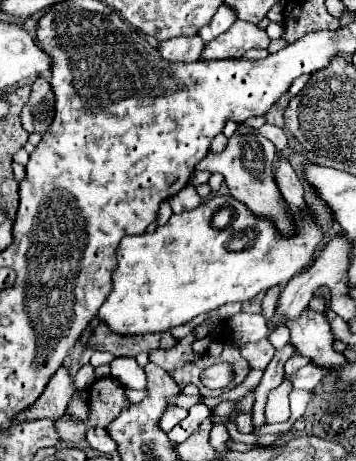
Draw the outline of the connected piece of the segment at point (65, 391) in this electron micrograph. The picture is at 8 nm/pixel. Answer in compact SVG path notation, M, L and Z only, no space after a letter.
M61 367L51 377L49 385L45 387L45 393L35 401L35 405L31 405L31 409L21 413L19 423L33 421L33 419L57 419L57 417L61 417L67 409L67 403L71 401L71 397L75 393L77 393L77 387L69 375L69 369Z

